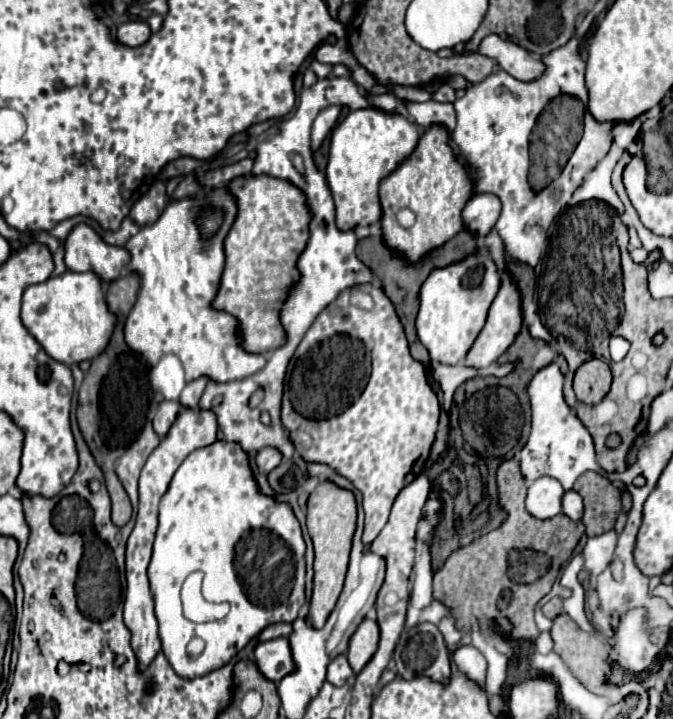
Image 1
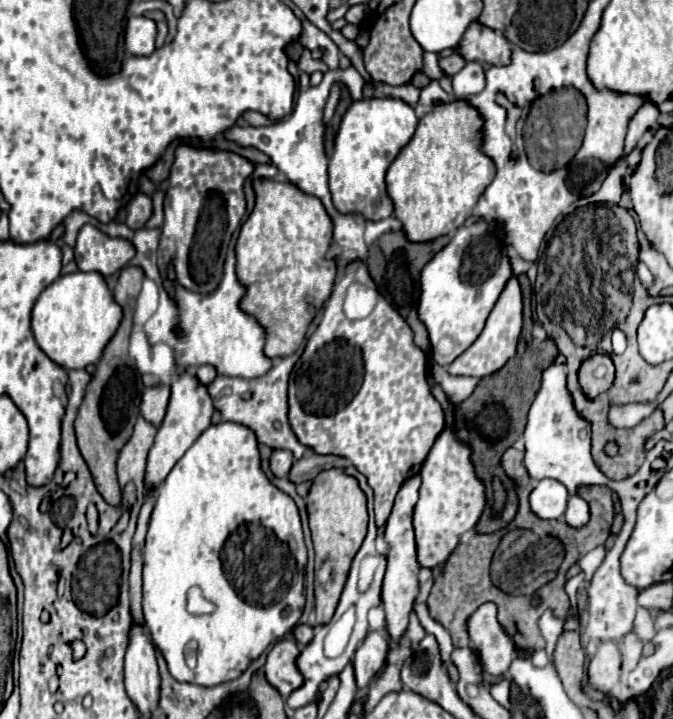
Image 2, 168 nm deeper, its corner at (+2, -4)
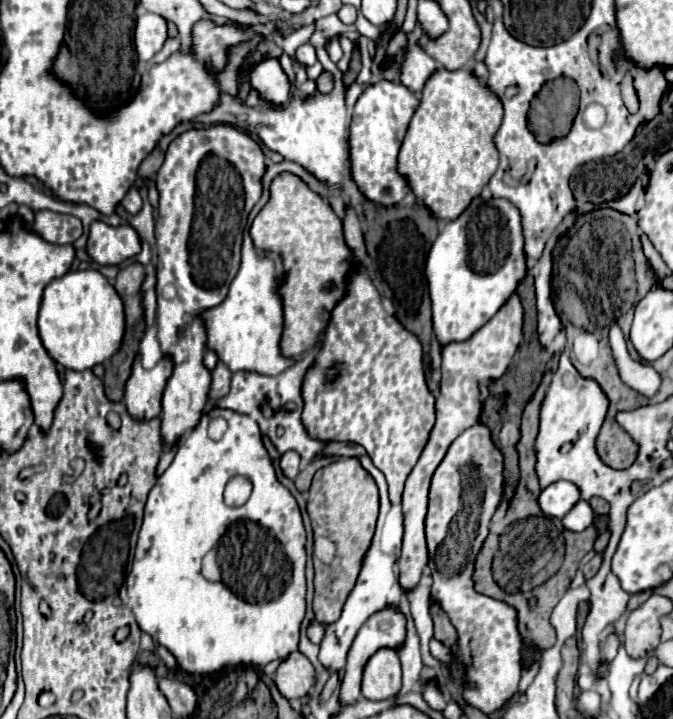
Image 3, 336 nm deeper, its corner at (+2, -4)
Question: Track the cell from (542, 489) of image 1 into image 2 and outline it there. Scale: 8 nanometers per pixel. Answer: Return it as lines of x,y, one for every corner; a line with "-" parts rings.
545,478
545,480
537,482
537,486
533,488
533,492
529,496
529,504
531,504
531,510
539,518
551,520
551,518
563,516
563,512
567,508
567,498
569,498
569,492
561,482

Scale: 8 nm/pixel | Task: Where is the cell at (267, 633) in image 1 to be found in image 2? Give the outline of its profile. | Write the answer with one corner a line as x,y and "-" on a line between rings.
299,624
299,626
295,626
293,636
295,636
295,640
297,640
301,646
305,646
305,644
311,642
313,630
311,630
311,626
307,626
307,624

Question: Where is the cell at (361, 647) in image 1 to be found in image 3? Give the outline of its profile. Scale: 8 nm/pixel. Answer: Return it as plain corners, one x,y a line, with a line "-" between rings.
395,650
375,652
363,670
361,693
367,700
389,700
401,690
401,662

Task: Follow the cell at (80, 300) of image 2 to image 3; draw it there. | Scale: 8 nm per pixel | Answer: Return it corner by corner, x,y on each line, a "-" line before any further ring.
93,268
67,272
47,284
39,310
39,336
55,362
71,370
89,370
119,350
123,332
123,302
101,272

